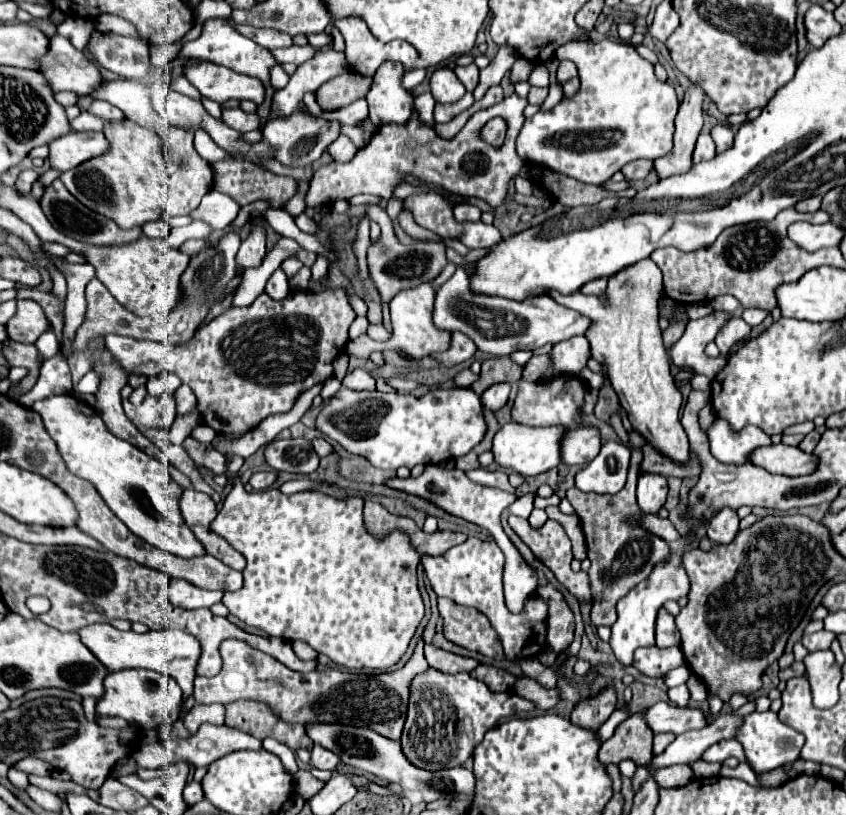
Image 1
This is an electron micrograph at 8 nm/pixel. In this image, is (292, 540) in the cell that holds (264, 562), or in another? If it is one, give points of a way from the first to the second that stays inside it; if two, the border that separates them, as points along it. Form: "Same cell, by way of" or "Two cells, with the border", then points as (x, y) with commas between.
Same cell, by way of (282, 562)

